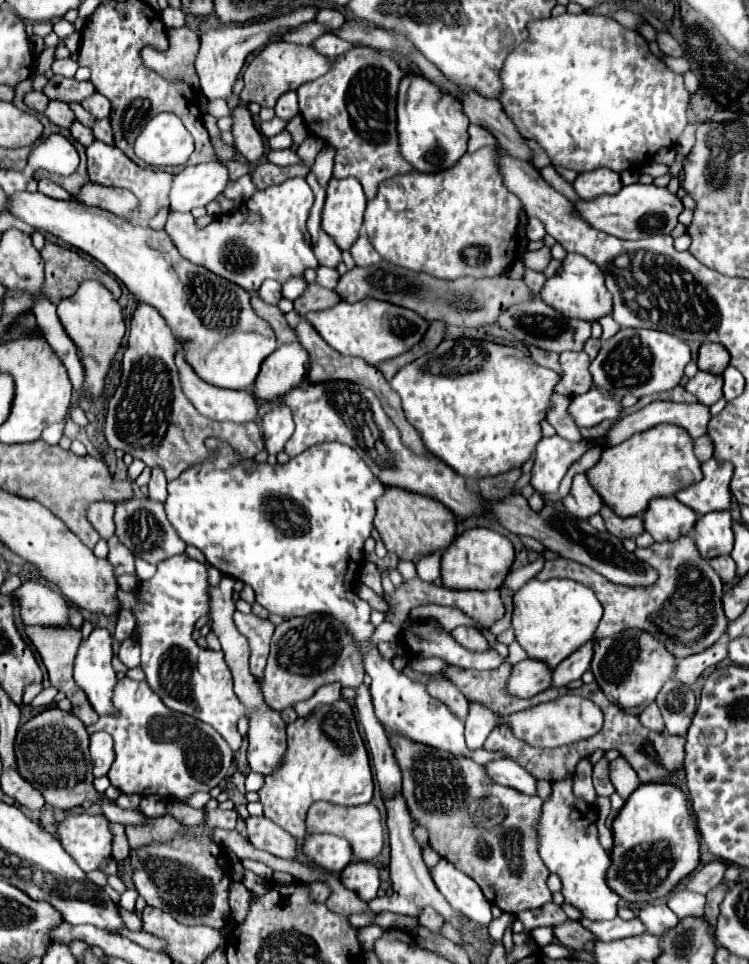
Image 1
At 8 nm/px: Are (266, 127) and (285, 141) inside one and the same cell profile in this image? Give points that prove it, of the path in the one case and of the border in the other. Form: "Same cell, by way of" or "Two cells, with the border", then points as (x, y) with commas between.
Two cells, with the border (266, 139), (274, 137), (286, 129)

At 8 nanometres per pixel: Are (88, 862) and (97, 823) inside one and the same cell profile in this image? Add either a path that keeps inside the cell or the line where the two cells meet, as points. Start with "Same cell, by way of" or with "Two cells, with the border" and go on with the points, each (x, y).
Same cell, by way of (90, 860), (90, 848)

